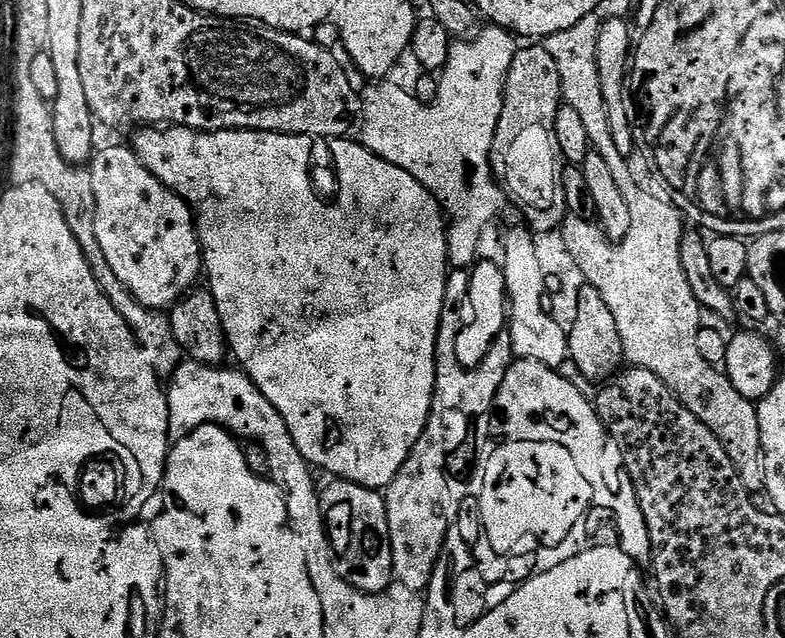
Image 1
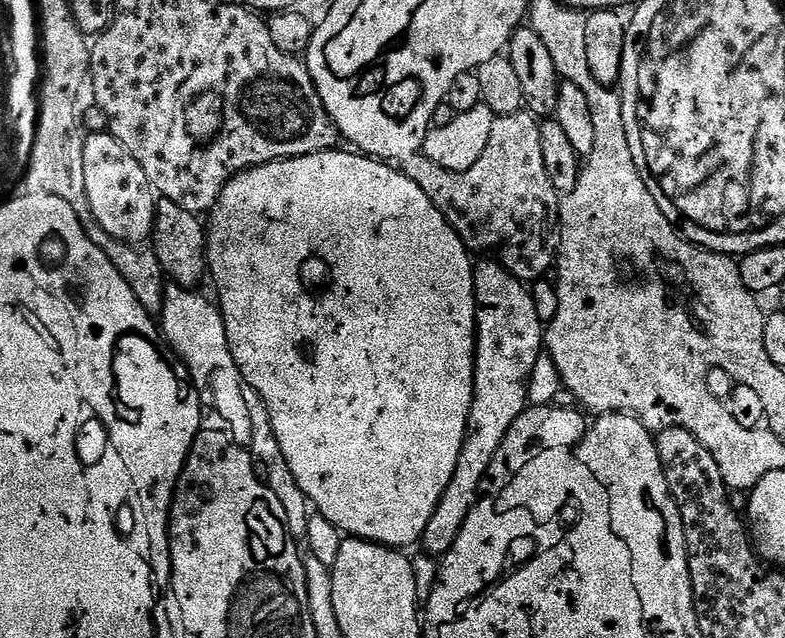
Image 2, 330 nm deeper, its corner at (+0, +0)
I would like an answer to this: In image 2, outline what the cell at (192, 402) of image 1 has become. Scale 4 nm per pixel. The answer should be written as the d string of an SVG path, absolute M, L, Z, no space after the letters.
M168 286L164 290L164 308L158 317L159 327L162 329L162 335L169 344L172 345L172 351L183 360L184 365L188 367L189 376L196 378L202 372L202 366L209 363L210 358L228 358L230 357L230 346L226 338L226 326L224 320L220 317L220 309L215 303L212 304L204 296L199 296L199 291L191 288L181 288L179 286Z

